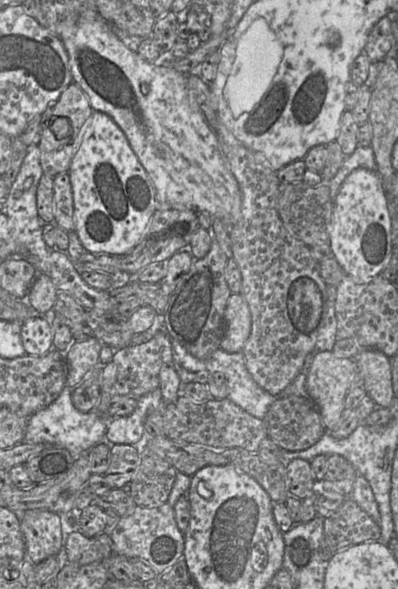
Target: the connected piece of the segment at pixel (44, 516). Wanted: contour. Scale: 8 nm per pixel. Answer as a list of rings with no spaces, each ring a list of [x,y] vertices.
[[[42,509],[25,511],[20,516],[20,528],[26,558],[34,565],[56,556],[63,549],[66,536],[77,530],[65,522],[65,516]]]

